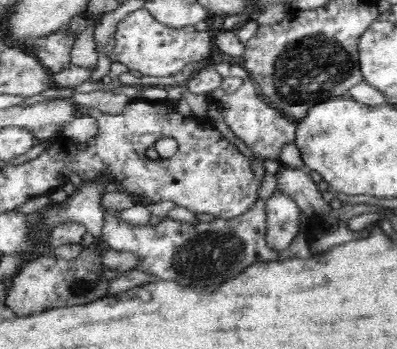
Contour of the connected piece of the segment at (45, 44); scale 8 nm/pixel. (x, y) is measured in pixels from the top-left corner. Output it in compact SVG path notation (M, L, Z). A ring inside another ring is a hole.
M62 28L48 38L32 42L30 52L34 50L40 64L48 68L52 74L60 74L62 70L70 70L74 66L72 64L74 46L76 46L76 38L68 36L68 30Z

